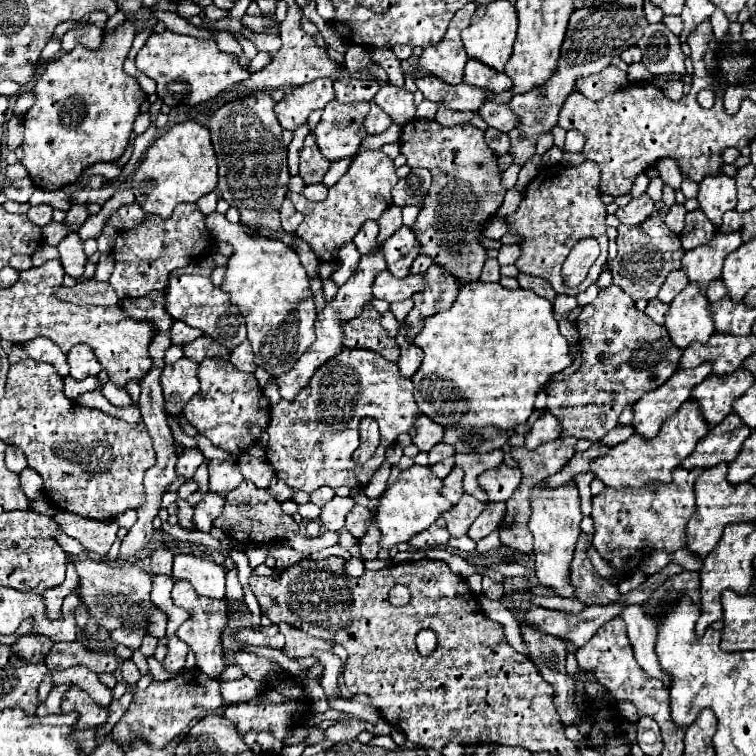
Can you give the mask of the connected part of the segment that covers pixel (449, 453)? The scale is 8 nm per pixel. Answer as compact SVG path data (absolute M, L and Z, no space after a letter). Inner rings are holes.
M439 443L439 445L435 445L435 447L429 451L429 465L437 463L437 461L441 461L441 459L445 459L445 457L453 457L453 455L457 455L457 451L455 451L453 445Z

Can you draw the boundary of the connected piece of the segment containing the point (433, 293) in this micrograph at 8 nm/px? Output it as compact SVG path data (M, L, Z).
M431 265L427 269L427 287L413 295L415 301L415 313L419 317L431 317L455 301L455 295L459 291L459 283L453 275L449 275L441 265Z

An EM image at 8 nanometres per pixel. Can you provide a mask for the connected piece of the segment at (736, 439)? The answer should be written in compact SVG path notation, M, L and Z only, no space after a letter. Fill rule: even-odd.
M729 413L721 423L709 429L709 433L697 443L695 451L681 463L681 467L707 469L717 463L731 463L749 435L751 429L741 423L739 415Z

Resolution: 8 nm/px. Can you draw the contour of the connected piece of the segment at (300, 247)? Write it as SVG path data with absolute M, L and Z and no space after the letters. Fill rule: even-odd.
M295 237L295 241L293 241L293 249L297 251L297 255L299 255L299 259L301 259L301 265L305 267L307 277L309 277L309 279L317 279L317 277L319 277L319 275L317 275L319 259L317 259L317 257L315 257L315 253L311 251L311 247L309 247L303 239Z

